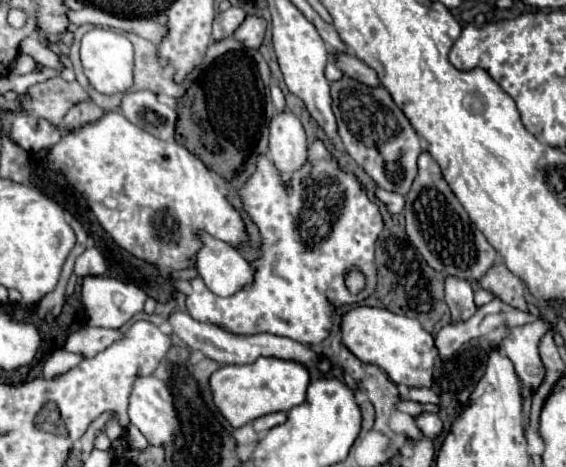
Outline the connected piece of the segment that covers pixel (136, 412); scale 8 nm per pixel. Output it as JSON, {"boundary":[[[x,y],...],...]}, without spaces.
{"boundary":[[[154,375],[134,381],[128,401],[130,423],[140,429],[150,445],[164,445],[180,427],[168,387]]]}

